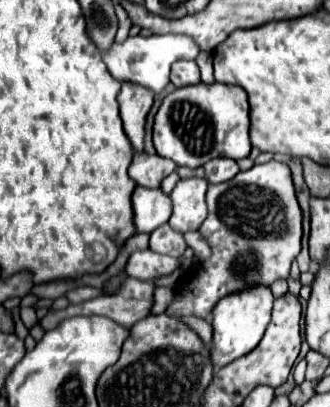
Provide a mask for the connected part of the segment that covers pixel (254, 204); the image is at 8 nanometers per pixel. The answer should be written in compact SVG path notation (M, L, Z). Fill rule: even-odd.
M284 162L256 164L246 172L238 172L230 182L210 184L206 202L208 218L202 222L200 234L208 240L212 256L198 266L192 280L184 280L168 314L208 318L220 298L236 290L258 284L270 286L278 278L288 278L290 264L300 254L302 210L296 200L290 168Z

